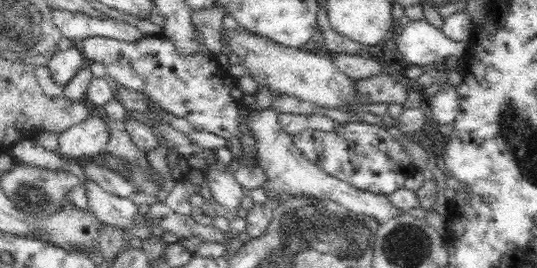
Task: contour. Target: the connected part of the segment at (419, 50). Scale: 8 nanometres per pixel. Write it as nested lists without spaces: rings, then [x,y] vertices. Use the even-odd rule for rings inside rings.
[[[427,20],[409,21],[396,38],[405,62],[427,69],[446,56],[464,56],[469,42],[455,42]]]

